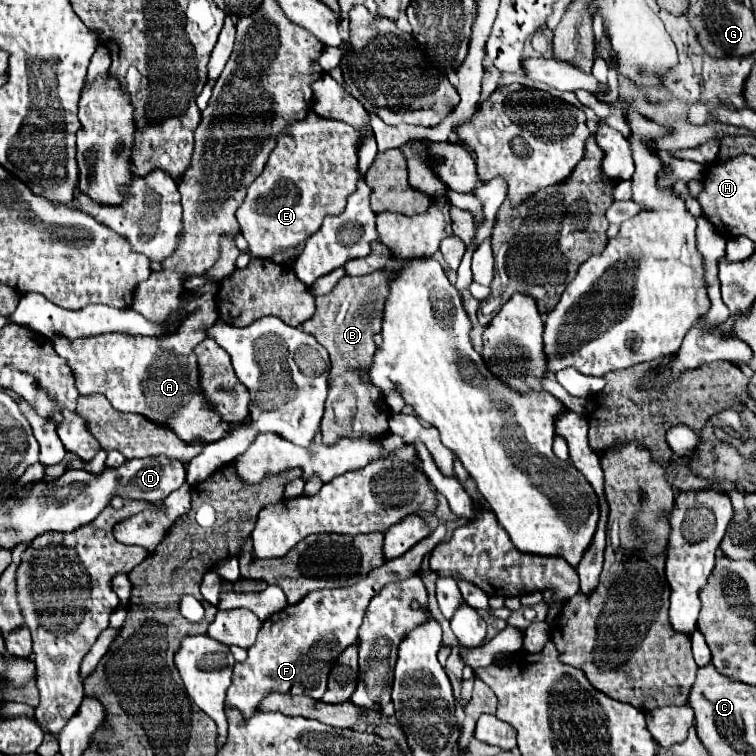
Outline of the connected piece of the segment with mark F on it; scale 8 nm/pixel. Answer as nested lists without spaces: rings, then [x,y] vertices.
[[[440,524],[430,538],[420,540],[406,554],[394,560],[386,560],[380,568],[370,570],[356,584],[348,588],[314,590],[308,596],[304,596],[302,602],[288,606],[288,608],[294,608],[294,612],[282,610],[270,616],[262,624],[256,642],[248,648],[246,662],[240,662],[234,666],[234,680],[232,680],[232,686],[228,688],[226,704],[230,708],[236,708],[246,720],[254,712],[258,712],[260,702],[270,692],[302,694],[302,696],[320,700],[326,692],[326,682],[328,682],[330,668],[334,666],[334,660],[338,660],[344,648],[348,648],[350,644],[356,644],[358,640],[358,628],[362,624],[362,618],[370,600],[386,584],[400,582],[416,574],[420,570],[422,558],[428,552],[432,552],[438,542],[442,542],[444,534],[446,534],[446,526]]]

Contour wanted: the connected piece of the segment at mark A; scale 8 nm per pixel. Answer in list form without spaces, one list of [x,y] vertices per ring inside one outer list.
[[[208,300],[202,306],[198,306],[184,320],[180,330],[172,336],[148,338],[148,336],[102,334],[102,336],[90,336],[90,338],[82,338],[74,342],[54,338],[54,350],[72,368],[80,395],[104,394],[112,402],[112,406],[122,412],[138,412],[142,416],[148,416],[154,422],[170,424],[170,428],[174,428],[182,440],[200,438],[206,442],[214,442],[226,434],[228,424],[222,424],[222,420],[218,420],[218,412],[210,412],[206,408],[206,400],[202,400],[202,392],[198,392],[198,366],[196,366],[196,354],[194,354],[194,346],[206,338],[210,322],[214,320],[218,320],[218,308],[214,300]]]

